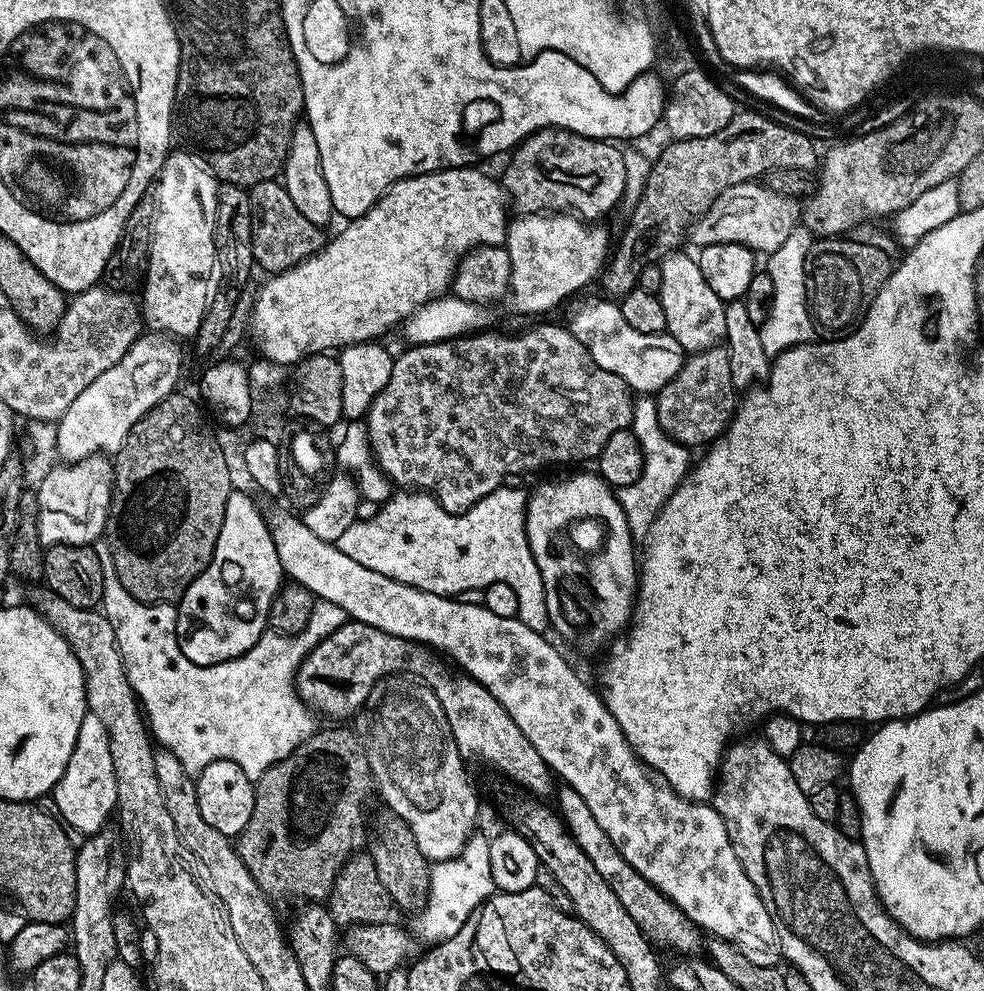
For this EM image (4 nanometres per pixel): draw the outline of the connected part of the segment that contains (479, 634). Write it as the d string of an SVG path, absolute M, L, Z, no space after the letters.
M299 515L278 517L272 541L285 577L303 586L317 601L325 600L341 608L345 617L366 626L374 626L413 644L425 645L443 654L453 665L461 664L464 667L461 669L484 687L504 707L506 714L510 714L510 718L514 718L514 726L518 726L518 730L526 734L530 746L542 754L542 762L546 762L548 771L559 779L561 776L564 779L561 781L575 790L586 806L590 806L590 814L594 814L598 826L606 830L606 838L614 842L622 858L671 900L697 929L728 940L758 966L774 968L781 963L774 922L758 890L754 890L754 882L750 882L742 870L742 862L738 862L738 854L734 854L726 826L715 808L708 802L682 798L641 764L636 752L626 742L611 707L604 703L593 685L591 688L568 665L567 658L550 641L544 640L548 638L530 630L530 626L516 616L501 618L485 608L483 603L467 604L464 598L423 592L421 588L386 578L384 574L378 574L378 570L370 570L360 562L354 562L354 558L342 554L335 543L310 534Z

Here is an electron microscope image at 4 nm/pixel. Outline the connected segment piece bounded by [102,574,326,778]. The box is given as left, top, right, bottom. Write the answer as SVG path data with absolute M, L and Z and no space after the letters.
M108 574L104 577L102 611L104 615L107 616L108 621L112 623L112 629L116 635L116 644L120 647L120 657L124 659L124 671L128 673L128 684L137 695L137 699L143 708L153 737L158 742L160 740L160 744L178 758L187 774L191 776L197 775L206 765L210 765L216 760L233 760L249 778L259 778L270 765L289 756L303 740L308 739L310 728L304 725L304 711L306 711L306 705L304 701L297 696L294 681L296 679L296 669L299 668L301 662L304 661L304 657L308 655L310 646L315 646L324 639L326 635L325 629L322 630L312 626L295 636L281 636L278 632L268 630L265 631L264 635L258 638L258 642L250 651L244 652L237 660L230 660L227 664L211 664L203 668L202 666L192 664L190 661L184 659L184 655L180 649L180 642L176 634L176 618L178 612L171 603L136 600L120 584L120 581L116 579L115 575Z

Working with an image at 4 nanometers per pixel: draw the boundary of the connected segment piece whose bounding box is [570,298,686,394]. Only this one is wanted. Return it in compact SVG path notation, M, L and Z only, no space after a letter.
M608 298L599 299L582 305L573 314L570 327L574 338L578 338L582 346L586 346L590 358L594 358L594 362L602 366L602 370L618 374L618 378L622 378L622 382L626 382L633 393L661 392L684 365L684 347L667 334L641 334L626 322L626 318L622 318L619 303Z

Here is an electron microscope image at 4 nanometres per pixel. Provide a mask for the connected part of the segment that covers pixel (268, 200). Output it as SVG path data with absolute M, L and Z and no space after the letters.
M267 180L250 189L249 202L252 205L252 256L257 269L265 268L265 273L285 272L287 268L300 264L306 258L320 251L326 243L325 229L298 212L283 183Z

